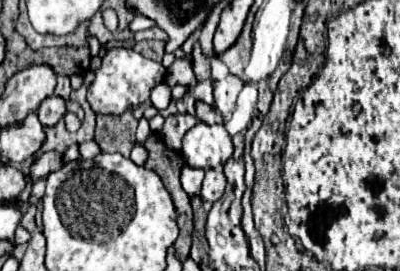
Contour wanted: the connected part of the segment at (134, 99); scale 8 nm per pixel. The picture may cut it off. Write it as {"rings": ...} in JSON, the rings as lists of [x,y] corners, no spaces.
{"rings":[[[109,49],[101,61],[101,67],[95,71],[95,81],[89,87],[87,101],[97,115],[123,115],[123,111],[135,109],[149,101],[149,93],[165,81],[165,75],[167,69],[161,63],[143,57],[133,49]]]}

